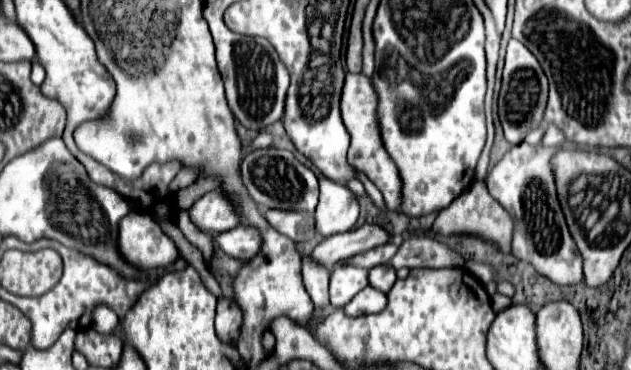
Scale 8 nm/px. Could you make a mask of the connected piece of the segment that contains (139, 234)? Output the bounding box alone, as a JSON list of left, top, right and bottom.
[118,212,180,270]

